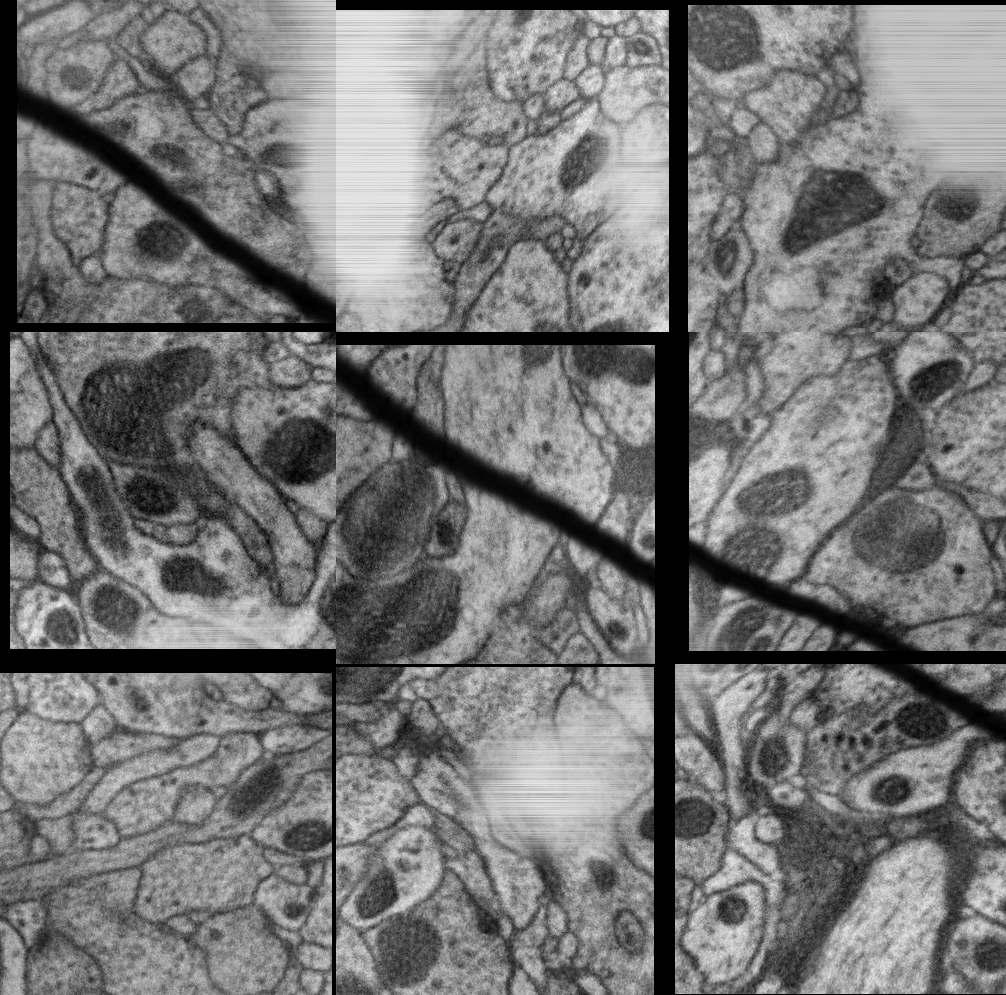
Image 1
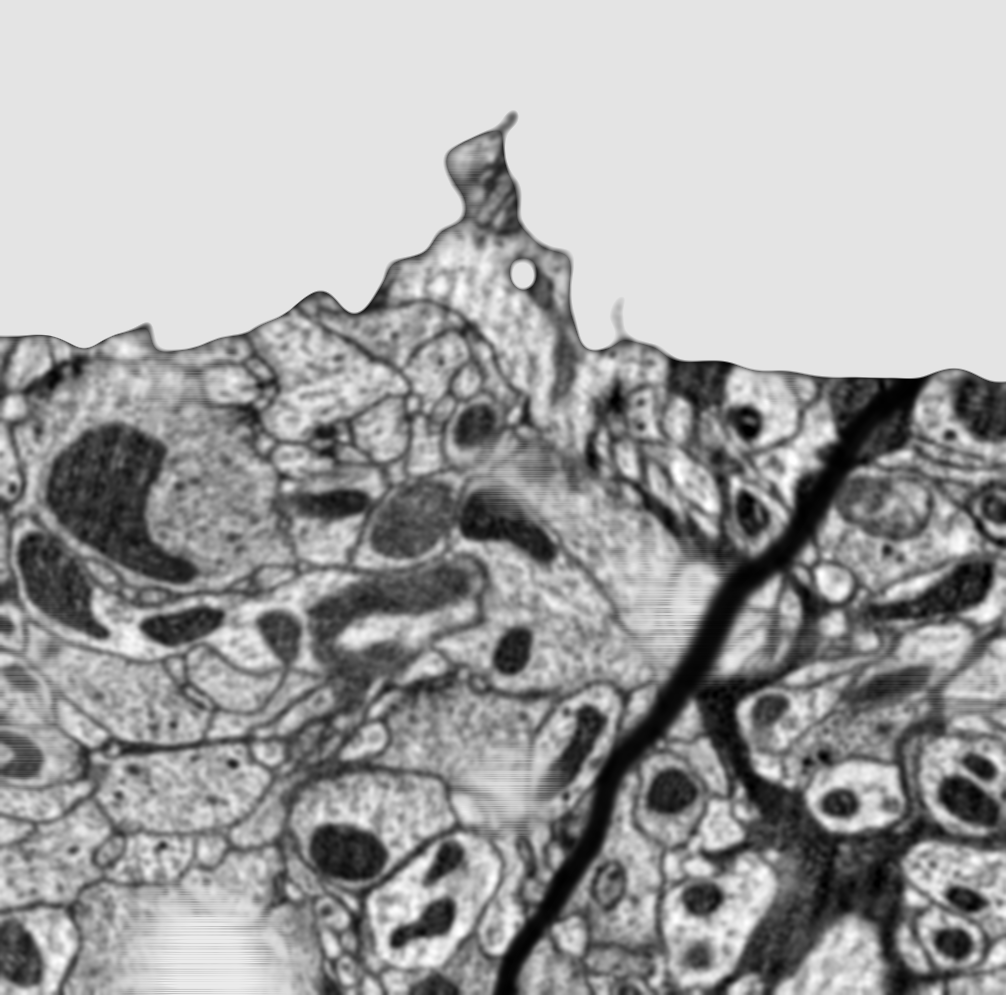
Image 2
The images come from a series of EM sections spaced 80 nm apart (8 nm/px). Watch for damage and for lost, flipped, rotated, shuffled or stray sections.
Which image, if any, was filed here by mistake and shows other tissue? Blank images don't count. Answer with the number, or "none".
none

